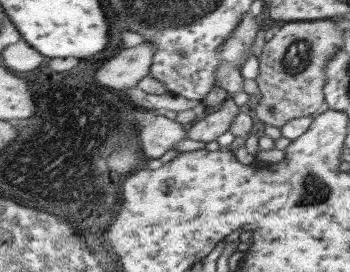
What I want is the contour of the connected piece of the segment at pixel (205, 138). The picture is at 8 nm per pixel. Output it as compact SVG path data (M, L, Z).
M231 99L225 100L220 107L199 117L199 121L185 132L185 138L203 143L216 141L218 136L228 130L230 122L239 112L238 106Z

